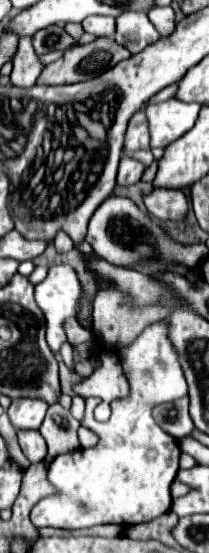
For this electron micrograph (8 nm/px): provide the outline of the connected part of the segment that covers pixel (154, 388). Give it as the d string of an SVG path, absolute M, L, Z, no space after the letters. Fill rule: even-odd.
M164 321L148 325L130 347L118 351L118 359L122 369L130 381L130 395L126 399L112 401L112 415L108 421L96 421L94 409L100 405L100 399L86 399L86 415L82 425L96 431L100 435L98 445L90 449L78 449L66 455L58 455L48 467L48 479L60 489L56 497L42 499L32 509L32 523L36 527L60 527L60 529L84 529L102 523L116 523L116 525L134 525L144 523L150 519L160 517L162 513L170 511L172 495L170 483L178 473L178 455L180 445L178 441L162 431L152 419L152 407L164 401L176 401L188 395L186 379L182 367L178 363L178 355L174 345L168 339L168 325Z

